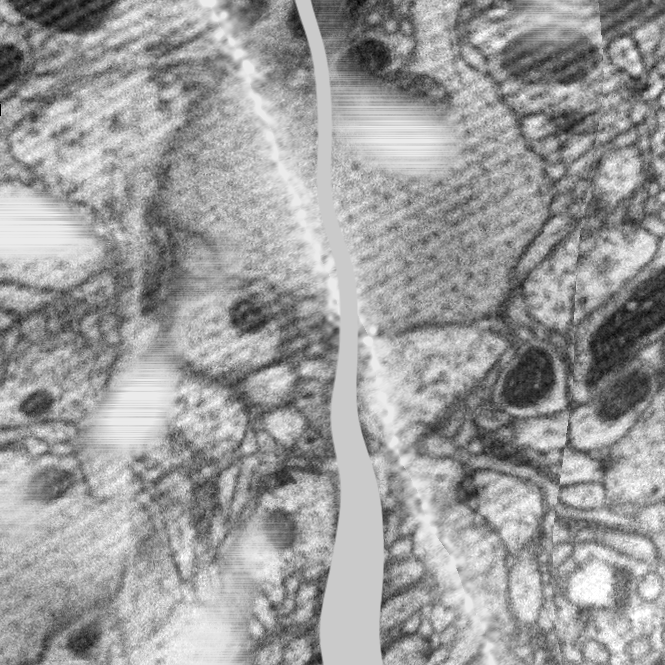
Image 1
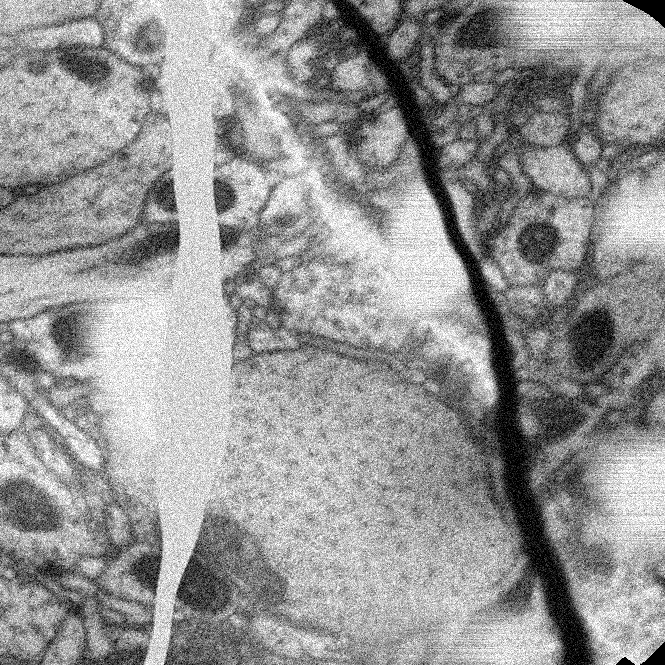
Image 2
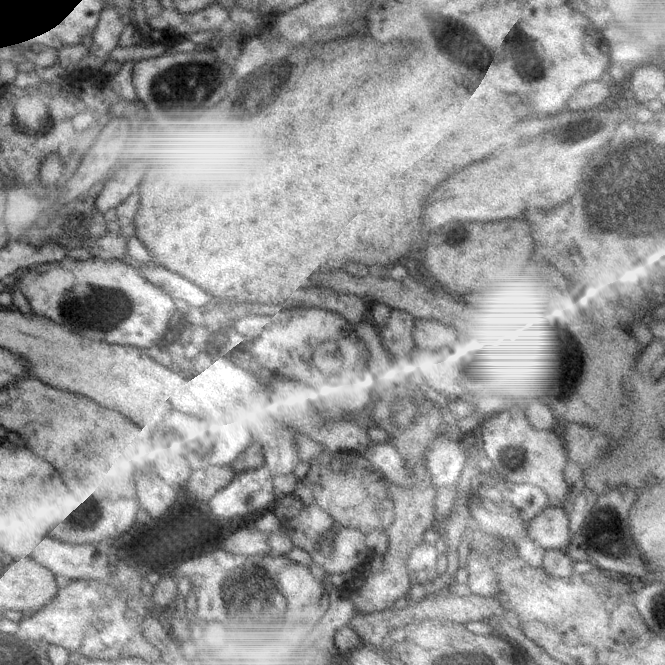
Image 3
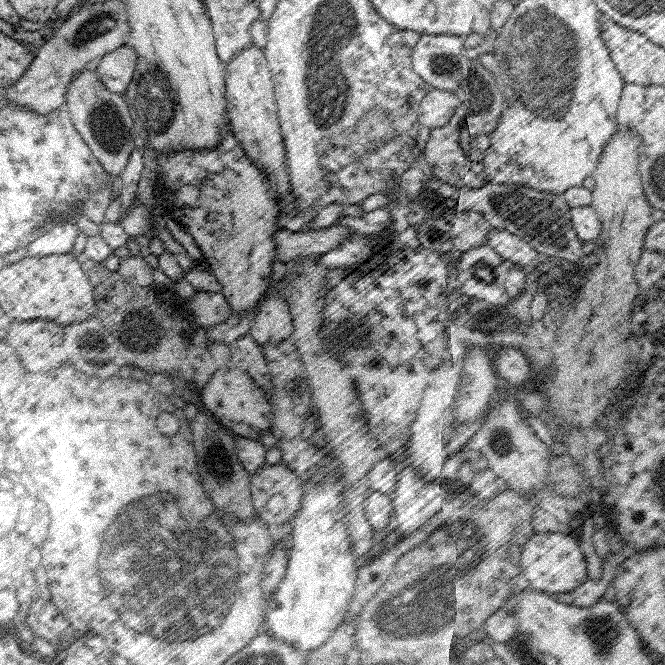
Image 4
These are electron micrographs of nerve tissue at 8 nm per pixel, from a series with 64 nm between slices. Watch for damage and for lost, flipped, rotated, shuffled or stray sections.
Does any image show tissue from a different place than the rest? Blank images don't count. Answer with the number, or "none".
4

